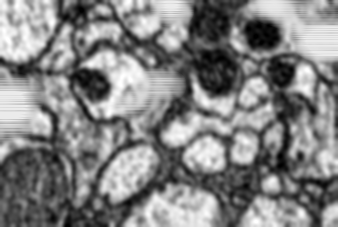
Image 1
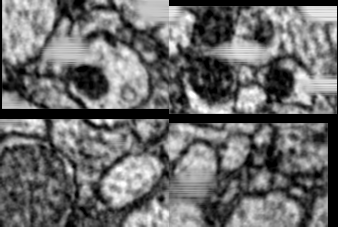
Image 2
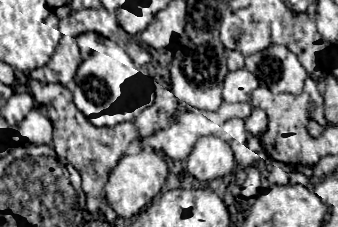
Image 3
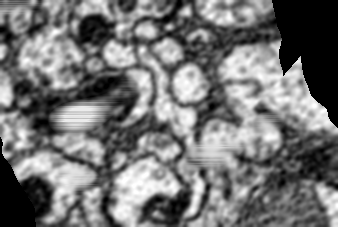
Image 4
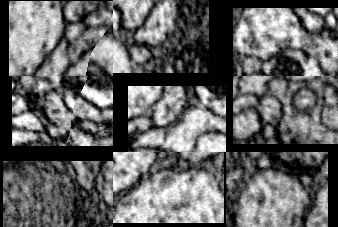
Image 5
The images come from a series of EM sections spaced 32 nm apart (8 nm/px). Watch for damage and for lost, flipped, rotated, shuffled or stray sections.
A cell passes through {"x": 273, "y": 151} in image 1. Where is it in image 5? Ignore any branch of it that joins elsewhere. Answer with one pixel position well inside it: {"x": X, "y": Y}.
{"x": 270, "y": 108}

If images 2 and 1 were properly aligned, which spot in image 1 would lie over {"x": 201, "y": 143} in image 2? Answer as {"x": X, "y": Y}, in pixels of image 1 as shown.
{"x": 205, "y": 133}

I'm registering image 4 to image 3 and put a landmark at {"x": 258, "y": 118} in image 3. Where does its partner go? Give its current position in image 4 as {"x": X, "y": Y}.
{"x": 143, "y": 27}

